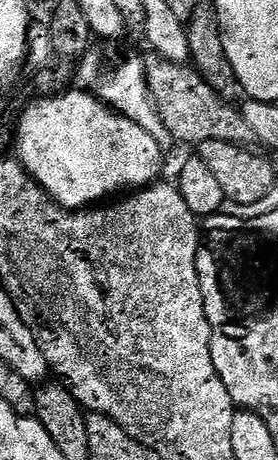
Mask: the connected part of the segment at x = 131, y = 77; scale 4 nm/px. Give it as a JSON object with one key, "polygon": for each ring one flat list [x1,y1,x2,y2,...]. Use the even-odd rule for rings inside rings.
{"polygon":[[90,49,83,57,79,58,77,64,77,66,79,65,78,71,76,75,74,73,74,81,75,79,77,81,75,84,81,90,101,99,104,104,116,111,116,113,140,125,142,129,145,129,149,135,152,135,156,139,156,143,158,143,163,152,171,152,170,149,172,147,175,148,176,142,164,123,160,122,160,117,156,114,155,107,151,103,146,79,145,62,141,58,139,60,128,59,124,63,120,63,112,68,107,75,102,75,104,63,95,51,94,49]]}

